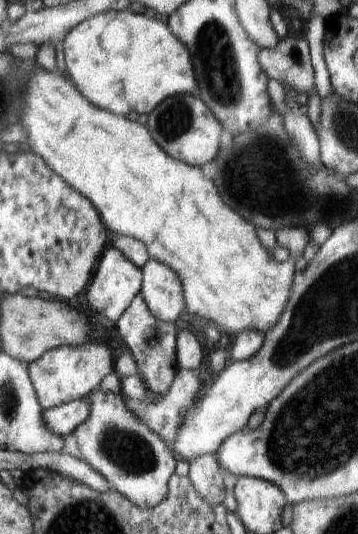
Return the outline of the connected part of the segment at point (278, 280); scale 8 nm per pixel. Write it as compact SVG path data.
M39 64L30 70L20 120L28 134L30 148L44 159L52 172L88 196L106 228L116 234L134 236L146 246L150 259L166 264L178 275L187 316L196 314L232 334L244 330L269 332L280 320L290 296L298 258L290 255L284 262L272 260L260 244L255 226L222 202L213 180L204 178L200 167L166 156L166 152L154 144L146 126L90 104L67 75L59 70L50 72Z

